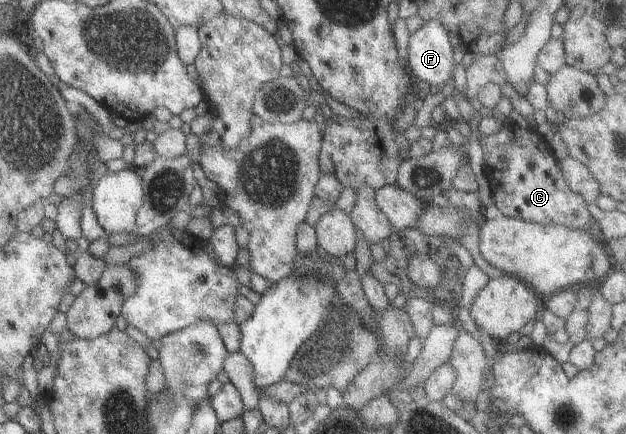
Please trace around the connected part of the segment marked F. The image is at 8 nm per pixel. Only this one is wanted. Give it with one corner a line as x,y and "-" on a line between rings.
435,20
423,22
418,30
408,35
404,61
415,81
441,86
452,78
455,62
449,35

